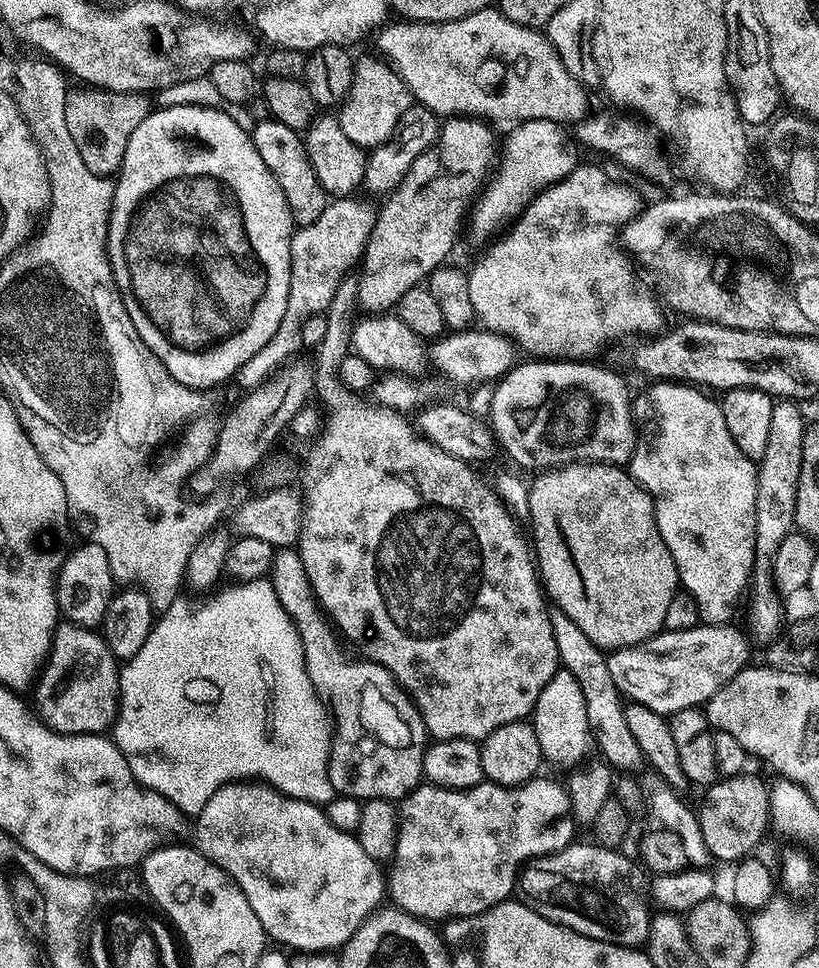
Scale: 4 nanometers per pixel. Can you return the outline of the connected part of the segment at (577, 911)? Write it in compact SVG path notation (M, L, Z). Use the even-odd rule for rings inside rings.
M573 842L561 852L535 857L523 865L518 873L518 892L521 892L519 895L525 901L534 902L542 918L550 922L558 922L578 934L586 934L586 938L598 938L602 942L621 944L627 948L640 948L648 939L650 919L650 911L644 905L646 878L644 882L643 875L645 873L638 867L637 861L624 857L615 848L602 848L595 842Z

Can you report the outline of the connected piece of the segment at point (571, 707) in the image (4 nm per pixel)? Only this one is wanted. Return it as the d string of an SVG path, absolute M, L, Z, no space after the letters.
M557 670L554 678L550 678L538 698L530 723L536 729L538 746L547 763L572 770L589 759L588 751L592 752L594 748L592 725L587 721L586 699L583 698L582 688L570 672Z

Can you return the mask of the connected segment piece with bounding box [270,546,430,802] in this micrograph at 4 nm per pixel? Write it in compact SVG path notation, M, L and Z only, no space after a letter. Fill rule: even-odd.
M284 546L273 555L270 579L278 594L278 602L286 614L296 624L296 629L304 651L304 665L316 691L330 705L330 715L334 721L332 734L332 753L328 759L328 777L333 793L352 796L358 801L390 800L399 802L420 787L424 774L424 750L430 743L428 731L420 717L420 711L413 704L408 693L400 683L380 664L374 664L367 658L347 660L340 653L341 641L333 625L326 619L317 599L312 594L312 587L306 578L299 551L292 546Z

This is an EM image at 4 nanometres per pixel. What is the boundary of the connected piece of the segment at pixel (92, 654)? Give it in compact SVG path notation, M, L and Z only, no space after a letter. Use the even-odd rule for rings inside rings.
M57 623L52 634L52 649L48 651L48 659L38 677L35 692L34 708L46 727L68 736L107 733L115 724L116 713L120 710L120 668L116 655L108 649L108 644L99 631L84 628L80 624Z

